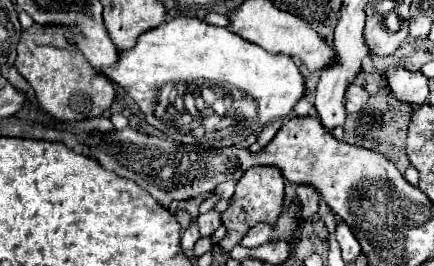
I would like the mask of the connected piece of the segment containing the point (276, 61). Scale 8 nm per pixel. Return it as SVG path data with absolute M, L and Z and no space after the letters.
M172 17L164 25L142 33L136 47L120 53L120 61L104 75L116 81L128 97L132 97L146 123L162 131L162 121L154 115L160 91L166 83L222 83L240 89L258 103L258 123L284 121L294 111L296 103L304 97L306 85L294 59L280 53L270 53L256 43L250 43L228 27L208 25L194 17Z

